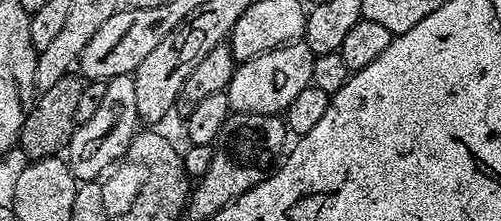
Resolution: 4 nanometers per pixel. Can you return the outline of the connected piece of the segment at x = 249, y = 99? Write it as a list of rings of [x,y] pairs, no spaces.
[[[303,41],[271,49],[246,63],[237,63],[227,88],[229,106],[234,112],[246,111],[260,115],[281,115],[295,101],[302,89],[313,81],[314,55]]]

